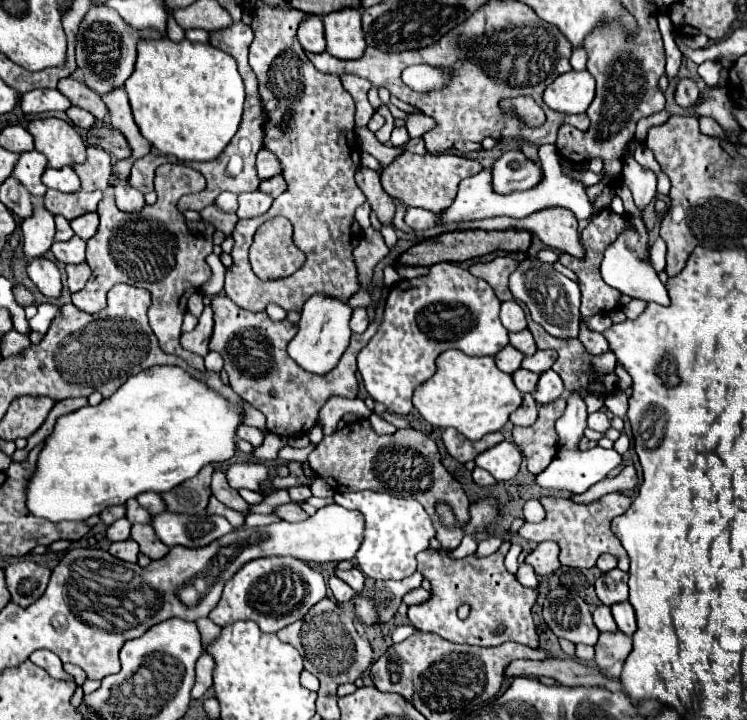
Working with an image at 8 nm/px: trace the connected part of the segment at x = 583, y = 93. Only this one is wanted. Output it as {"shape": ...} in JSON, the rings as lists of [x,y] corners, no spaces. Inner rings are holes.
{"shape":[[[588,70],[566,72],[544,90],[546,106],[564,114],[582,114],[588,110],[592,100],[594,78]]]}

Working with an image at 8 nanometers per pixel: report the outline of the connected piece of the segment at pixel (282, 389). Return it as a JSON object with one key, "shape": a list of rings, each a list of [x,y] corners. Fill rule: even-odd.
{"shape":[[[218,294],[212,298],[212,310],[214,310],[214,334],[210,340],[210,350],[216,350],[222,354],[224,358],[224,370],[228,372],[230,378],[230,388],[250,406],[254,406],[256,410],[260,410],[266,416],[266,426],[272,434],[278,436],[296,436],[296,434],[306,434],[310,432],[316,422],[318,422],[318,412],[324,406],[324,402],[330,396],[344,396],[344,398],[356,398],[358,396],[358,378],[356,378],[356,356],[358,352],[370,342],[370,338],[376,334],[376,322],[372,322],[368,326],[368,330],[364,334],[354,334],[350,338],[350,346],[346,348],[346,352],[342,354],[340,362],[336,368],[332,368],[328,374],[310,374],[306,370],[302,370],[286,352],[288,342],[294,338],[294,334],[298,332],[298,324],[292,324],[288,318],[274,322],[268,318],[266,312],[250,312],[250,310],[242,310],[240,306],[236,306],[226,294]],[[274,390],[276,396],[268,396],[268,392]]]}

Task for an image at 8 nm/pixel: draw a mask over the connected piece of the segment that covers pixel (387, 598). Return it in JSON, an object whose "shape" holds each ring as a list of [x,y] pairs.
{"shape":[[[416,572],[414,576],[408,576],[404,580],[378,580],[374,582],[374,596],[372,596],[372,606],[376,616],[358,616],[358,602],[354,602],[354,610],[356,610],[356,618],[358,622],[364,622],[366,626],[374,624],[384,624],[388,620],[394,618],[394,614],[398,612],[398,606],[402,604],[402,596],[414,588],[418,588],[422,584],[422,574]]]}

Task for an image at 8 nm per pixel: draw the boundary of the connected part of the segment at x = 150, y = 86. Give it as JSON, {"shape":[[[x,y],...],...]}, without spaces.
{"shape":[[[170,38],[158,40],[138,40],[138,58],[132,76],[126,80],[126,94],[132,106],[134,120],[146,140],[154,144],[162,154],[174,154],[178,160],[198,160],[208,162],[218,158],[226,148],[232,136],[238,130],[244,104],[244,82],[238,74],[236,62],[224,50],[214,48],[212,44],[180,40],[172,42]]]}

